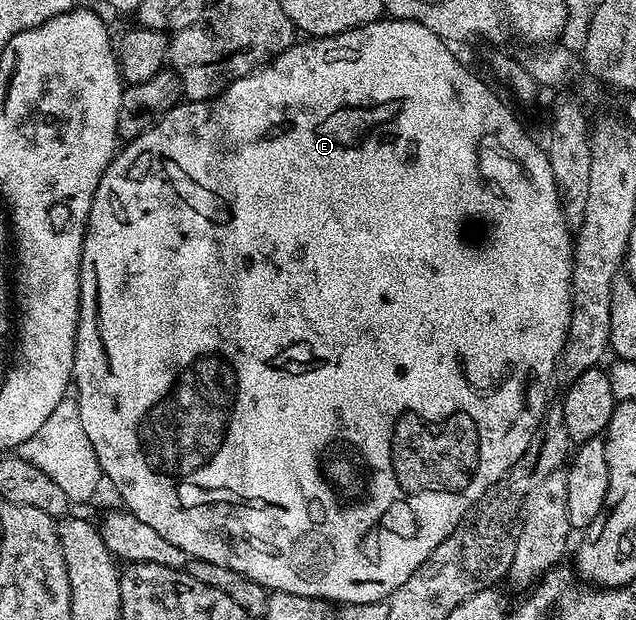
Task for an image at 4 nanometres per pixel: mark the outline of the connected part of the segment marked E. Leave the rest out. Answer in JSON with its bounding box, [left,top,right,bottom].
[72,16,575,604]

